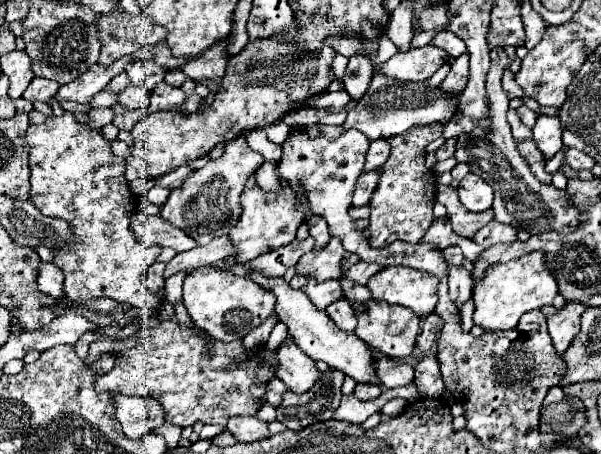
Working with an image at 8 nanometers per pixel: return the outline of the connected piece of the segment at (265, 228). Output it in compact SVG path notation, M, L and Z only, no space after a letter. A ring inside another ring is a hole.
M254 176L250 178L250 182L242 194L242 208L244 208L244 212L242 212L238 224L230 230L230 238L232 238L232 244L236 246L238 254L230 260L224 260L220 268L226 268L228 264L234 264L234 262L248 262L262 252L270 252L274 248L290 244L296 238L298 226L304 222L304 218L308 214L308 206L302 202L302 198L298 198L294 194L294 190L286 182L284 182L284 190L280 194L268 194L268 192L262 192L254 184Z

